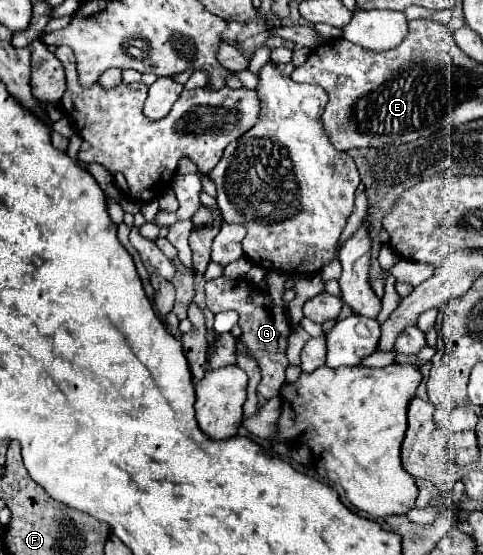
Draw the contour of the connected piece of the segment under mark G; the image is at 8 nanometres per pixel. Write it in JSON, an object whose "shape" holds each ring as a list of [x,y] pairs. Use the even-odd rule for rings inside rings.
{"shape":[[[218,277],[206,283],[206,305],[214,314],[221,310],[234,310],[238,313],[238,325],[242,327],[240,341],[248,347],[248,353],[256,359],[260,367],[260,385],[258,393],[264,399],[272,399],[278,395],[278,389],[282,387],[284,379],[284,369],[288,367],[286,359],[286,349],[288,349],[288,335],[292,333],[290,321],[284,313],[284,309],[278,309],[270,297],[270,293],[246,279],[228,279]]]}

